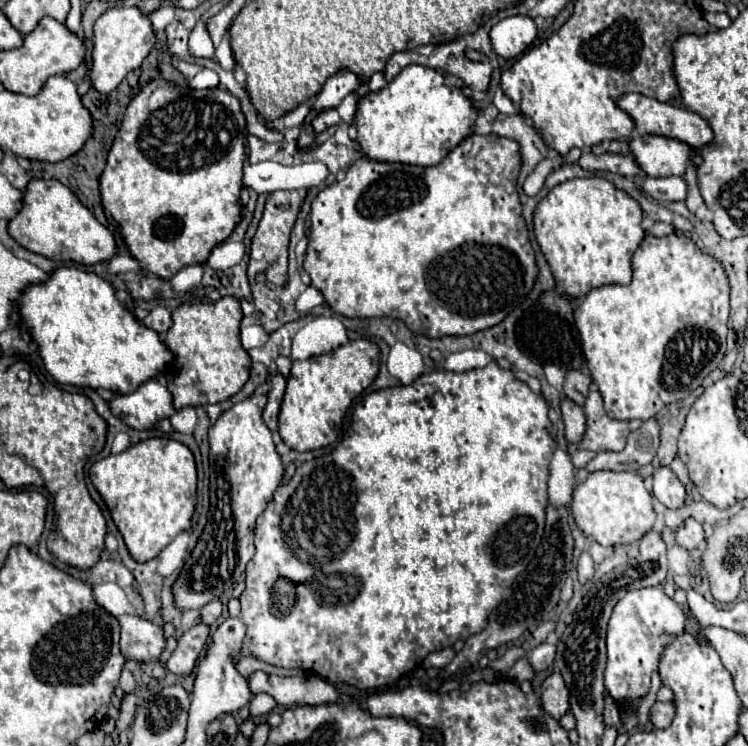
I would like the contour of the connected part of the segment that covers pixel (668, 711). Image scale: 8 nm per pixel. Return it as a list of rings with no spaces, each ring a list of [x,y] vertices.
[[[654,702],[648,716],[656,728],[668,728],[674,718],[674,706],[672,702]]]

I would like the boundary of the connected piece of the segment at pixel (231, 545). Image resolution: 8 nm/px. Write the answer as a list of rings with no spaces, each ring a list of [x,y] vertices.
[[[250,396],[230,410],[226,410],[220,420],[208,430],[208,444],[210,444],[210,508],[208,508],[208,522],[190,552],[190,558],[184,562],[174,586],[174,604],[184,610],[200,610],[204,604],[220,598],[220,594],[232,588],[244,574],[246,564],[254,556],[254,524],[256,518],[264,512],[266,504],[272,500],[274,490],[280,486],[284,476],[282,460],[274,448],[272,432],[262,420],[262,410],[266,406],[266,396]]]

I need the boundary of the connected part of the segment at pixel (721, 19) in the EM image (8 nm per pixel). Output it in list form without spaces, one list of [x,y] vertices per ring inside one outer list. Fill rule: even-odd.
[[[704,12],[704,20],[706,20],[710,26],[716,26],[716,28],[726,28],[726,26],[730,24],[730,18],[728,18],[728,14]]]

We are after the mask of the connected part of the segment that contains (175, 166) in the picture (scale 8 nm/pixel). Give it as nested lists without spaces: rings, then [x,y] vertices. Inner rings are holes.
[[[152,80],[130,100],[126,114],[122,118],[122,126],[112,140],[112,146],[110,146],[110,152],[106,158],[106,168],[100,176],[100,200],[102,200],[102,208],[104,208],[106,216],[112,218],[120,226],[120,234],[126,242],[126,248],[140,262],[142,270],[148,270],[162,280],[170,280],[184,266],[204,264],[208,260],[212,248],[216,244],[224,242],[232,234],[234,226],[240,222],[240,210],[242,210],[240,190],[242,190],[242,166],[246,160],[244,140],[246,140],[246,118],[240,110],[240,102],[234,96],[230,96],[230,92],[226,92],[226,90],[218,90],[218,88],[216,90],[188,90],[188,88],[176,86],[166,80]],[[196,148],[204,150],[202,166],[194,166],[192,158],[194,158]]]

